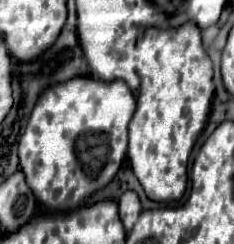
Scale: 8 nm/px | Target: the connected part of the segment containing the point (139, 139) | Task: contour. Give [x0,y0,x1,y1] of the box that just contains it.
[127,25,213,203]

